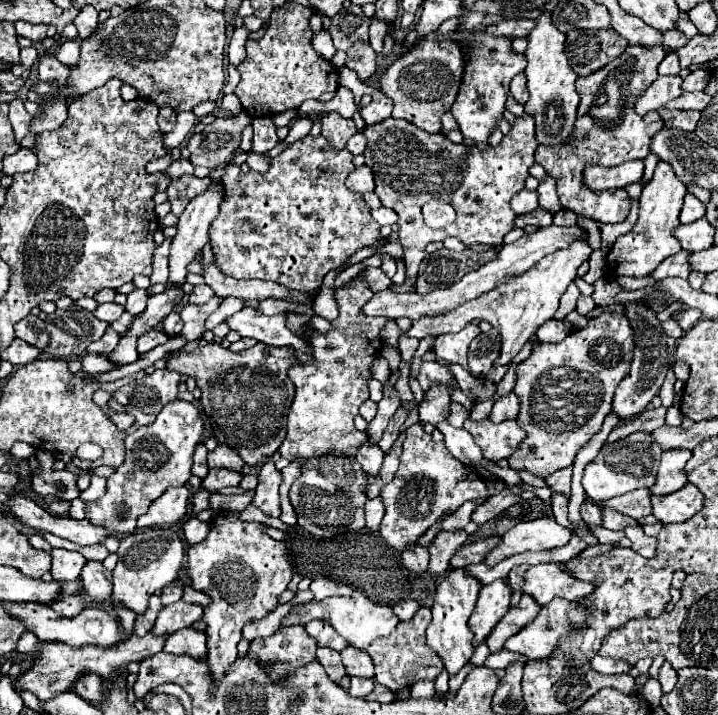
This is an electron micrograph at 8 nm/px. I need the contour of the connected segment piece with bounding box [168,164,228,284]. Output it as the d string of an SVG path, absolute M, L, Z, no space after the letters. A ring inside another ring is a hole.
M226 166L224 168L214 168L210 172L210 178L214 180L214 188L208 188L202 196L196 196L194 200L190 200L190 204L186 206L186 210L180 214L180 222L178 222L178 234L174 236L172 240L172 246L170 246L170 278L168 278L168 284L184 284L186 282L186 266L194 260L194 256L202 250L202 246L206 244L208 240L208 226L210 222L218 216L220 212L220 204L224 200L224 186L222 186L222 176L226 172Z

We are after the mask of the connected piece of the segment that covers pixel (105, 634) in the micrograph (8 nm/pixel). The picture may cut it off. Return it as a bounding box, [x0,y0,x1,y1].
[6,602,120,648]

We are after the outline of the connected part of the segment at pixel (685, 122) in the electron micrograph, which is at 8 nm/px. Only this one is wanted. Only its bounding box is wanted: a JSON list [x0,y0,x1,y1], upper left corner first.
[658,106,700,132]

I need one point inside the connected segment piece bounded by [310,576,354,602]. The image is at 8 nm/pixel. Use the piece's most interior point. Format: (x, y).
(321, 587)

